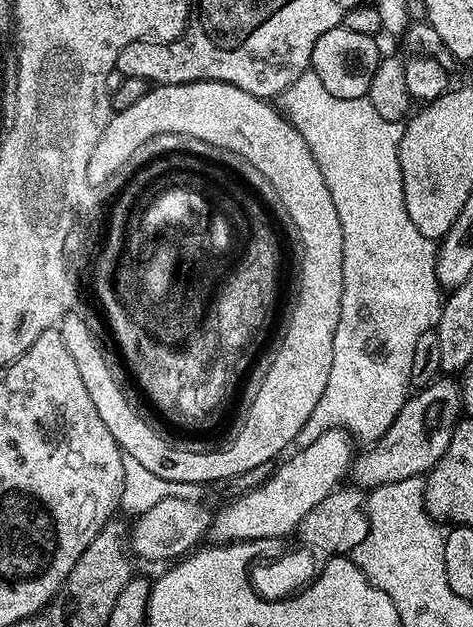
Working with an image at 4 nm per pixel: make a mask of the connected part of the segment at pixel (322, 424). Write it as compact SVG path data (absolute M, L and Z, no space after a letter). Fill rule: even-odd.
M310 70L303 72L301 78L297 78L297 82L293 82L284 90L281 97L281 111L286 116L287 121L295 127L297 134L301 134L301 138L305 138L305 146L309 146L309 150L317 162L317 166L321 170L321 178L325 178L325 186L329 186L329 194L333 198L333 207L337 210L337 218L341 218L341 234L343 235L343 293L341 294L341 318L337 322L337 334L333 334L333 367L329 369L329 383L325 386L325 394L321 394L313 414L309 414L309 422L305 422L305 426L301 426L297 444L299 448L309 446L314 440L321 438L323 432L328 432L331 428L343 429L356 441L374 442L383 437L385 430L389 430L389 426L397 418L401 406L409 398L409 393L413 388L410 370L412 369L413 354L416 353L417 341L420 340L421 334L434 329L435 325L438 324L445 299L444 293L439 287L439 279L435 269L436 241L425 237L420 230L413 226L413 221L409 218L409 213L405 208L401 162L398 161L398 148L401 146L404 125L394 120L381 118L381 114L377 114L377 110L373 110L373 106L365 98L361 100L333 98L333 94L329 94L329 90L325 90L321 78L317 78L317 74Z

